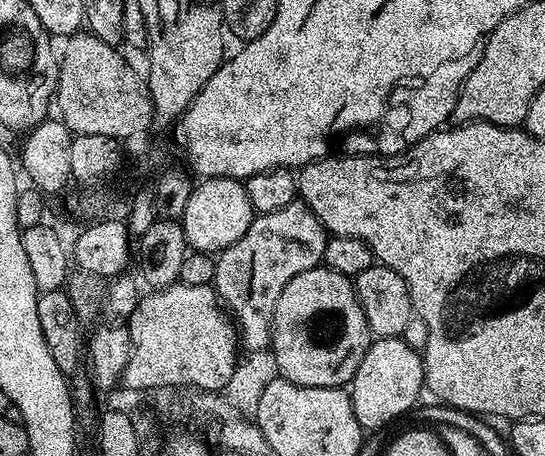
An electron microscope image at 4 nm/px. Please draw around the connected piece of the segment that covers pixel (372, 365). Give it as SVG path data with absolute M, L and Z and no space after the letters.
M401 337L394 339L377 338L375 341L369 342L368 351L362 357L362 365L358 365L350 384L354 417L358 417L361 428L380 429L376 427L384 427L387 423L394 422L399 415L406 414L415 405L420 390L423 392L425 387L424 361L421 352L411 348Z

